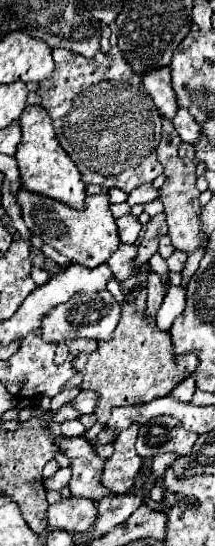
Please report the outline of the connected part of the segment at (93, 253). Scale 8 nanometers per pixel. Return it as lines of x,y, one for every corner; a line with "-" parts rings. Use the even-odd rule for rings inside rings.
20,188
16,194
16,204
20,206
22,220
26,222
28,230
34,236
40,236
44,240
44,244
56,248
60,254
64,254
74,264
80,264
86,268
96,268
96,266
104,264
120,244
116,222
114,222
114,216
110,214
110,202
108,202
106,194
86,196
86,202
84,202
86,208
72,210
58,200
30,192
26,188

